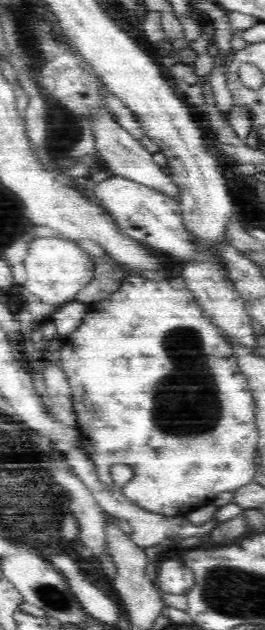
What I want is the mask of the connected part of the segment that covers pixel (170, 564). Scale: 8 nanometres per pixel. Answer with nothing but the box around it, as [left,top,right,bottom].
[156,558,194,594]

